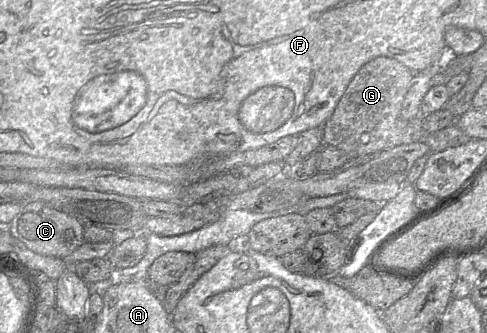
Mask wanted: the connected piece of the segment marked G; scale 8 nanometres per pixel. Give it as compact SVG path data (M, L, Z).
M380 56L368 61L353 77L333 114L321 127L322 146L335 147L345 152L349 159L354 159L414 142L426 144L429 147L430 153L440 152L447 148L467 143L470 138L456 124L435 133L428 133L421 126L421 116L411 120L402 118L402 103L414 76L415 73L413 71L392 58Z

